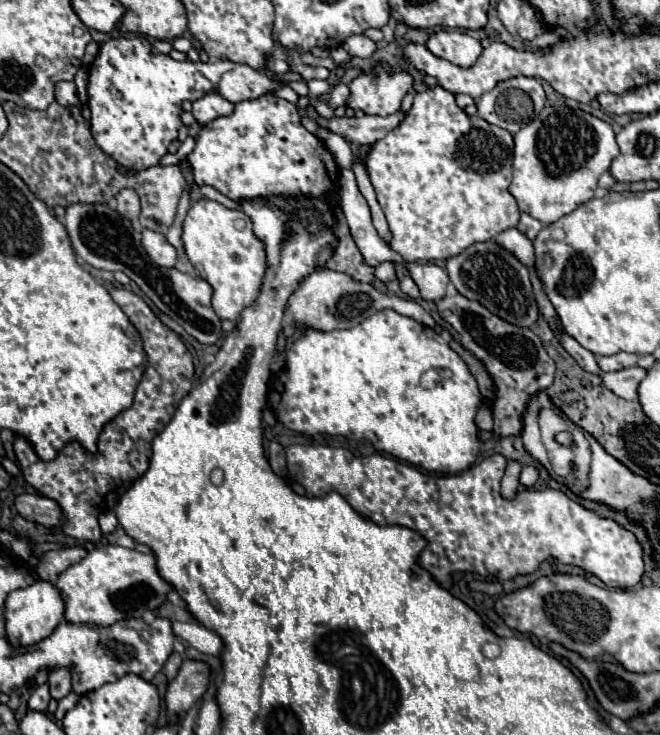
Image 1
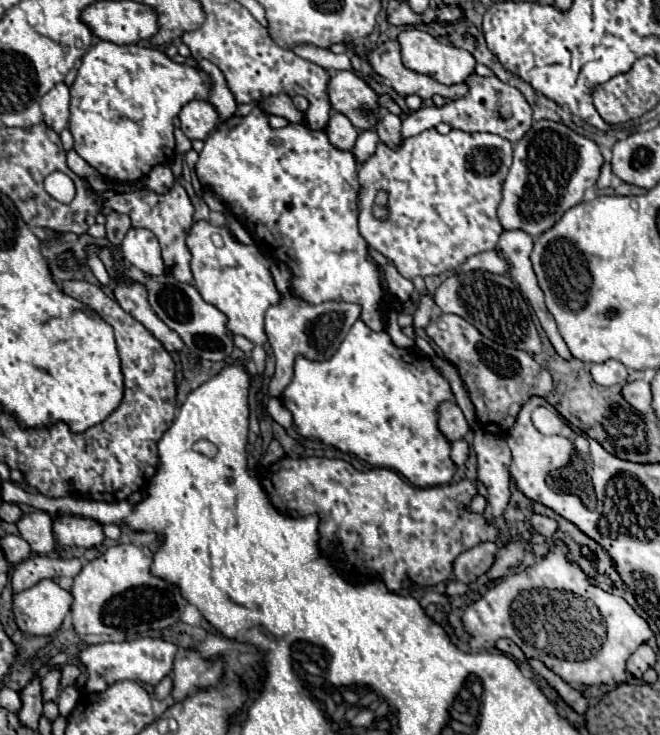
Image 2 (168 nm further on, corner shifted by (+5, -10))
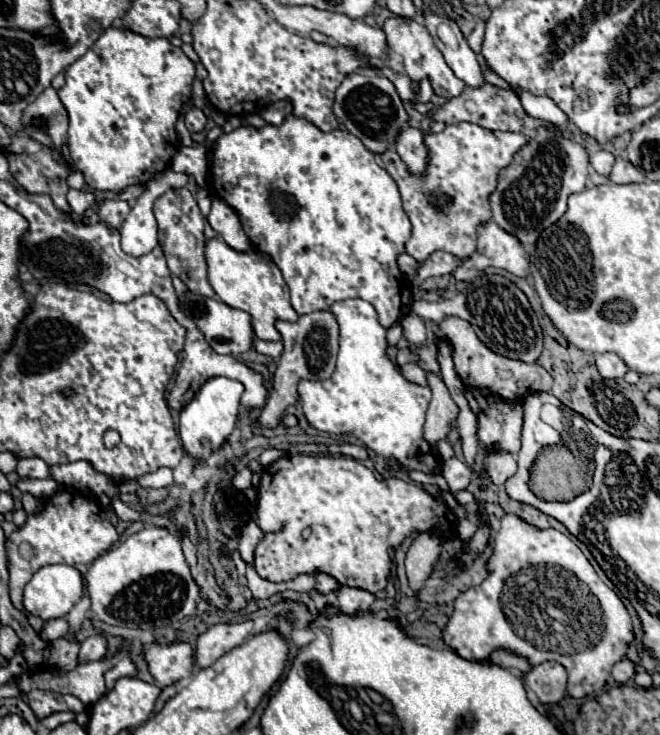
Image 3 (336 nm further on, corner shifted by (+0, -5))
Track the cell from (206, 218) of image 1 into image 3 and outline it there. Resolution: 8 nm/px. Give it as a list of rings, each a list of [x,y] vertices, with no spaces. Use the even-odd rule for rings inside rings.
[[[211,239],[205,245],[205,257],[209,267],[209,283],[215,289],[217,297],[241,311],[247,311],[253,317],[253,329],[257,339],[263,341],[281,341],[279,331],[275,329],[277,321],[295,321],[299,315],[289,303],[289,289],[281,277],[279,267],[271,261],[269,255],[261,251],[239,253],[231,249],[223,239]]]

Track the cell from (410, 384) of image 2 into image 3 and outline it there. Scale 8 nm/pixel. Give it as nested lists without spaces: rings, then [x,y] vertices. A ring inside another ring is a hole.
[[[343,299],[343,301],[333,303],[329,307],[329,311],[333,311],[335,319],[339,319],[339,359],[337,359],[337,369],[331,375],[331,379],[299,383],[301,405],[303,405],[309,425],[319,431],[335,433],[335,435],[351,433],[357,439],[361,439],[365,443],[365,447],[369,447],[377,455],[383,455],[385,459],[393,459],[407,469],[417,469],[427,475],[433,475],[441,465],[439,453],[431,445],[427,445],[427,451],[419,451],[419,447],[423,445],[421,431],[423,431],[423,423],[425,423],[425,411],[431,401],[431,389],[405,381],[399,367],[389,361],[387,341],[385,341],[387,331],[379,325],[377,313],[367,301]]]

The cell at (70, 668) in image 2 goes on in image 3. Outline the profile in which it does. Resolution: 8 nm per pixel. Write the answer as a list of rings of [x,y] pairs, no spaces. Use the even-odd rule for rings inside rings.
[[[101,633],[91,635],[91,637],[87,637],[81,643],[79,663],[87,663],[87,661],[101,659],[101,657],[105,657],[105,653],[107,653],[107,639],[105,639],[105,635],[101,635]]]

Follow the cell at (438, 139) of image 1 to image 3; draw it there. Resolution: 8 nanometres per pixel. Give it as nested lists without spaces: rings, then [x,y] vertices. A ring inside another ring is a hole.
[[[455,123],[447,125],[441,133],[425,133],[425,145],[429,149],[429,165],[425,175],[415,177],[407,171],[401,157],[395,149],[379,155],[385,171],[395,177],[395,183],[403,197],[403,209],[413,225],[411,239],[405,249],[411,257],[423,263],[433,251],[447,251],[457,259],[465,259],[475,251],[477,225],[491,219],[489,195],[497,187],[497,175],[503,167],[507,167],[513,155],[529,143],[529,137],[523,133],[503,133],[483,129],[473,123]],[[433,191],[447,193],[451,203],[441,211],[429,203],[429,195]]]

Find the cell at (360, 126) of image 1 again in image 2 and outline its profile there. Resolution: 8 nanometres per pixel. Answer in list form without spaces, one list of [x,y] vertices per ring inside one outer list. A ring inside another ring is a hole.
[[[468,76],[466,80],[470,84],[470,92],[464,98],[458,100],[450,100],[446,106],[442,108],[420,108],[410,112],[404,120],[402,120],[402,138],[408,136],[416,136],[428,128],[434,128],[440,122],[450,124],[452,128],[464,130],[464,132],[490,132],[490,134],[498,134],[506,140],[510,140],[512,144],[516,144],[532,126],[532,106],[528,104],[528,100],[524,98],[524,94],[516,88],[510,86],[506,82],[502,82],[498,76]]]

